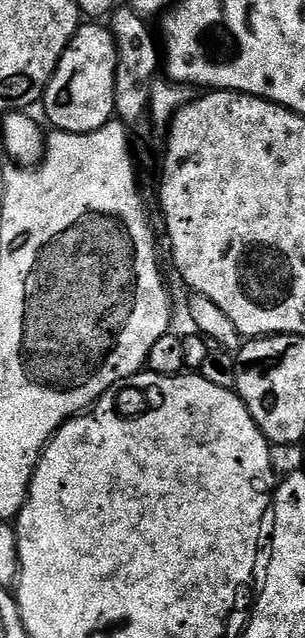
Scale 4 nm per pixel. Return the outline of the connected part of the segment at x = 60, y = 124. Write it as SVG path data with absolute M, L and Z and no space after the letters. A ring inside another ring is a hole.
M85 22L77 29L65 53L59 58L53 77L45 87L45 116L59 132L87 134L99 130L114 119L115 38L101 22Z

